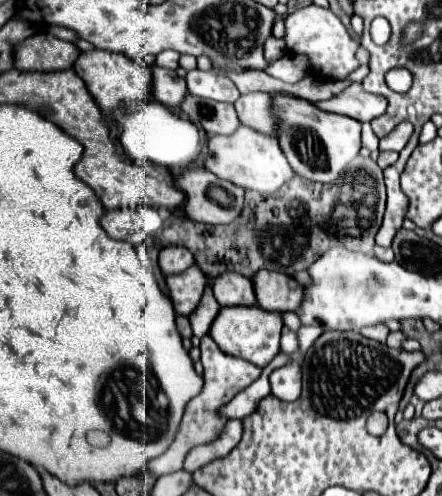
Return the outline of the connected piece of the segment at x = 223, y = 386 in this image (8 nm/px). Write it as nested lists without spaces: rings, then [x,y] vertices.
[[[208,334],[202,338],[200,350],[202,350],[202,366],[204,366],[204,374],[202,374],[204,390],[202,390],[202,394],[198,394],[196,398],[190,400],[190,404],[186,408],[186,414],[184,414],[184,420],[182,420],[182,426],[180,426],[180,432],[176,434],[176,440],[172,442],[172,448],[168,448],[168,452],[164,452],[164,456],[158,456],[156,460],[148,462],[148,470],[154,472],[156,476],[172,474],[172,472],[182,470],[184,456],[194,446],[210,444],[210,442],[218,440],[226,422],[228,422],[228,418],[220,414],[220,408],[224,404],[228,404],[240,390],[250,386],[260,376],[260,368],[256,368],[254,364],[250,364],[242,358],[234,358],[230,354],[224,354]]]

